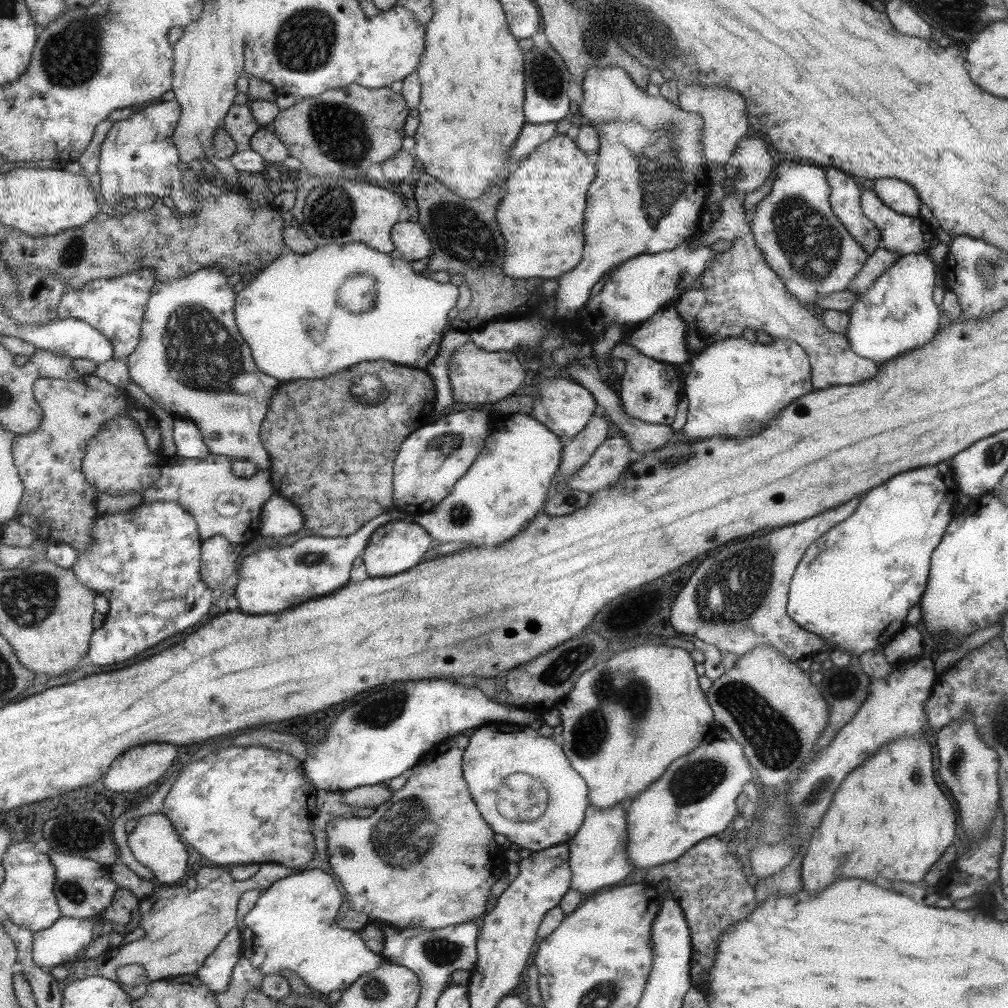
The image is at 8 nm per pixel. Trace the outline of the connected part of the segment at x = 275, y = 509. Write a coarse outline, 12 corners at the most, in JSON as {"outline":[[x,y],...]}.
{"outline":[[278,494],[262,506],[260,536],[278,539],[305,525]]}

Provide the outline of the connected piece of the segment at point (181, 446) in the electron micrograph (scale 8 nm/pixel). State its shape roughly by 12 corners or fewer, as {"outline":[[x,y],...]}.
{"outline":[[174,419],[177,456],[201,459],[210,453],[198,426]]}

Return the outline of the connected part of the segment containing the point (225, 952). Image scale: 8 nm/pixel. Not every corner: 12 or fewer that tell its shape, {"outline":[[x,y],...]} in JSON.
{"outline":[[236,926],[194,976],[211,992],[225,992],[242,956]]}

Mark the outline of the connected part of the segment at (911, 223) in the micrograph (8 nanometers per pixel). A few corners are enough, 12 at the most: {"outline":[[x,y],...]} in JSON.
{"outline":[[867,185],[862,213],[899,258],[927,251],[928,224],[891,210]]}

